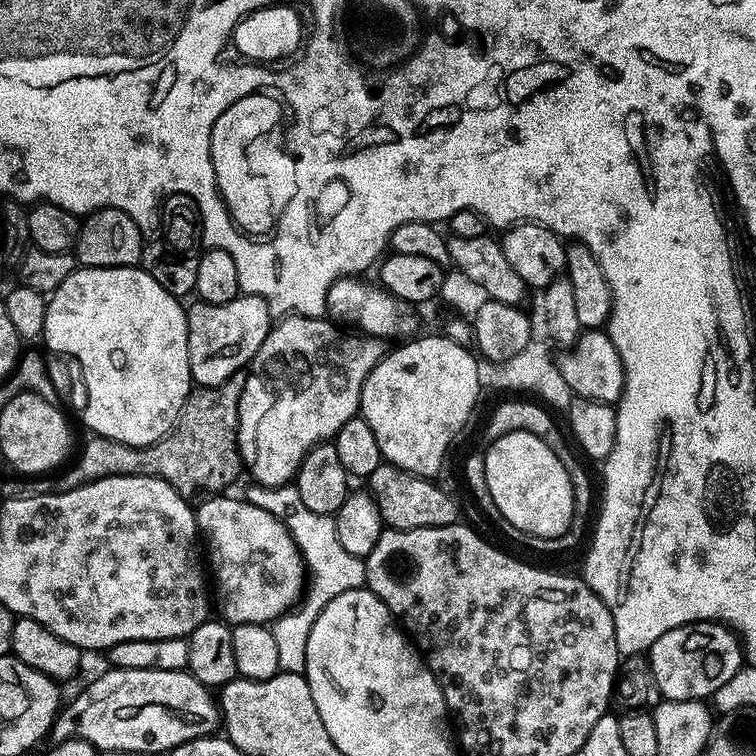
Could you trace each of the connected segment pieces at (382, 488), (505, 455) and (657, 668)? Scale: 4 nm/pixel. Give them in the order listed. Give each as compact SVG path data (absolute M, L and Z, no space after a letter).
M380 463L378 470L366 477L366 488L372 493L374 502L378 502L378 510L389 528L418 530L457 523L455 502L436 485L436 482L416 476L393 464Z
M529 432L502 434L487 447L488 452L483 453L486 486L503 523L544 539L558 538L567 531L574 510L574 490L566 466L558 462L558 454Z
M700 620L697 624L666 630L662 638L651 644L646 655L654 682L658 682L661 697L666 700L707 701L746 664L739 635L727 624L715 620Z

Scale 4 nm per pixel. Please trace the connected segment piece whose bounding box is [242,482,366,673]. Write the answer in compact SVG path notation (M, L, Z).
M252 482L242 493L247 503L258 506L270 514L281 517L288 533L294 538L301 558L304 559L306 587L298 603L282 613L277 620L272 621L270 627L274 634L274 643L278 649L278 662L281 672L303 673L306 666L306 642L310 638L310 630L314 630L314 622L318 622L318 614L338 594L346 594L346 590L365 587L366 570L364 560L350 554L338 542L335 516L314 514L302 503L302 494L291 483L283 484L280 488L263 488Z

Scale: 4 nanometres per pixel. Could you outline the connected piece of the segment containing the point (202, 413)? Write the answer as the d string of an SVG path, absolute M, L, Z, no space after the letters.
M241 370L218 386L193 387L172 431L157 444L135 448L105 436L89 435L76 461L74 456L59 473L61 476L57 478L55 487L65 492L107 476L160 476L186 498L192 498L195 492L220 494L231 489L228 487L239 478L242 470L238 448L238 402L244 398L247 377L248 372Z

